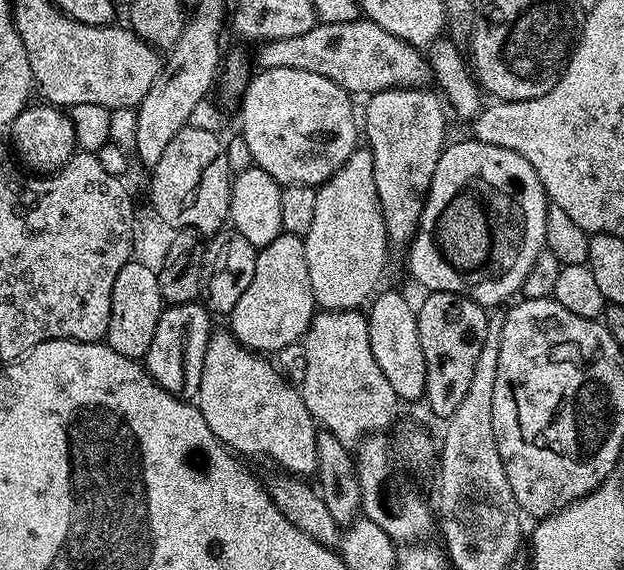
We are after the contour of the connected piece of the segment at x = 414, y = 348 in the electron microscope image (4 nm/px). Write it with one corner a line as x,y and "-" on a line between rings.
382,293
369,302
368,339
372,343
372,355
376,355
376,363
380,363
380,371
384,371
384,379
392,383
392,391
403,402
423,400
426,391
426,364
424,351
420,347
420,331
415,306
406,302
402,293

